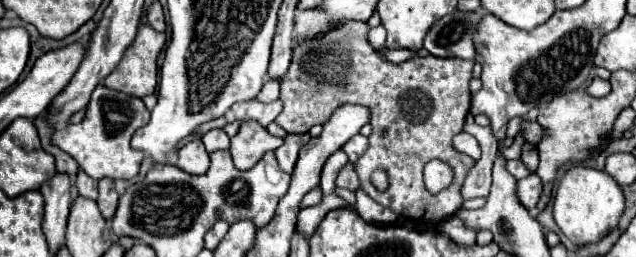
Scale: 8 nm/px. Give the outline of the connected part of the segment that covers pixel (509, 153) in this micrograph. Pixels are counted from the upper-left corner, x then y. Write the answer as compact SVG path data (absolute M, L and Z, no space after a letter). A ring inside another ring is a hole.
M519 134L515 137L514 142L510 147L501 149L501 154L507 160L520 159L524 144L525 140L523 136Z

